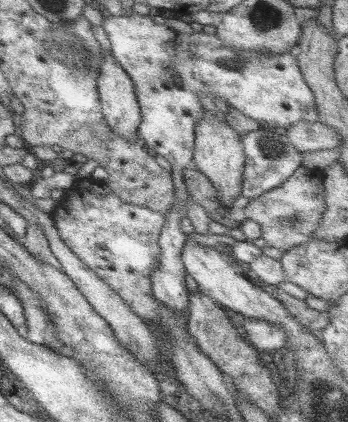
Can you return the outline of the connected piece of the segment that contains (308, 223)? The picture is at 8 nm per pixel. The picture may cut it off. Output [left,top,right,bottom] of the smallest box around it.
[245,166,325,251]

